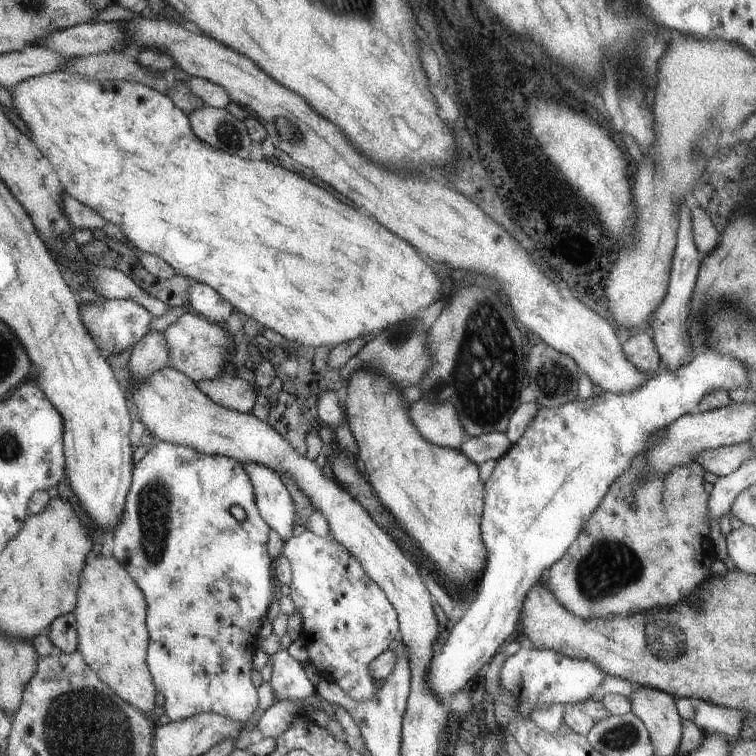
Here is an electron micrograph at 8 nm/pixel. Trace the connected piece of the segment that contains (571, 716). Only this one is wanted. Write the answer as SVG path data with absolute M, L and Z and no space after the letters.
M592 698L577 703L564 705L563 712L564 729L588 736L594 724L600 723L609 714L609 709L605 707L602 701L596 701Z

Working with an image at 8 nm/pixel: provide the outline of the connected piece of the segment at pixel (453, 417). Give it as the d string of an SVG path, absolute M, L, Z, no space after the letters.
M421 398L409 406L409 413L418 432L426 440L438 446L459 449L460 445L470 437L463 427L462 421L459 419L459 414L452 403L433 403L427 398Z

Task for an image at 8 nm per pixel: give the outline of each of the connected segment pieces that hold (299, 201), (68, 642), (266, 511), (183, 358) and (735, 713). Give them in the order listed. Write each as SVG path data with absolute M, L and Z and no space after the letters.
M54 71L53 73L42 75L39 77L31 78L30 80L21 82L20 85L9 90L12 94L13 101L17 113L20 114L22 119L26 122L26 126L31 132L31 136L40 146L41 149L46 153L46 156L54 163L54 166L58 169L60 173L62 182L65 184L66 190L73 196L76 197L81 203L89 206L92 210L95 210L102 218L107 222L112 222L116 226L120 226L121 231L125 234L127 238L127 243L131 244L139 253L152 253L156 256L162 257L168 264L173 265L173 269L178 275L188 277L192 281L199 283L206 283L212 288L215 288L230 304L233 304L234 310L237 309L239 312L243 312L248 316L248 318L253 318L256 322L260 322L262 326L278 332L280 336L283 336L288 341L298 341L305 345L310 346L320 346L320 345L336 345L345 343L346 340L352 340L354 336L360 336L360 334L370 334L374 330L380 330L380 328L386 328L394 322L402 322L402 320L410 320L416 316L416 312L428 304L432 304L434 300L438 300L440 296L440 284L438 284L438 278L434 274L434 270L430 266L426 266L426 262L416 254L416 250L402 238L398 238L396 234L392 234L390 230L386 230L382 224L374 222L370 216L364 216L362 212L354 210L352 206L340 202L338 198L334 198L330 192L326 192L324 188L312 184L310 180L306 178L300 178L298 174L286 170L286 168L280 168L280 166L274 166L274 164L268 164L264 160L242 160L240 156L230 156L222 150L216 150L216 148L210 148L208 144L200 142L194 132L192 132L191 122L189 120L189 115L182 112L181 108L176 108L177 104L174 104L168 95L164 96L164 93L158 92L156 89L150 88L149 85L142 83L137 83L134 81L127 80L114 80L114 79L90 79L89 77L84 78L83 76L69 73L68 71Z
M97 554L90 558L81 572L78 608L75 613L59 616L50 628L50 638L57 651L64 653L81 652L87 664L97 675L105 681L122 700L129 702L142 712L152 714L154 698L156 698L156 686L153 675L149 669L149 629L148 629L148 601L145 593L137 581L130 576L129 571L113 556Z
M246 463L245 468L253 481L257 507L261 516L281 538L292 537L294 528L294 503L285 481L273 468L258 463Z
M193 310L182 314L163 333L169 347L168 366L178 369L196 384L222 375L225 364L234 358L232 354L235 354L236 344L234 336L228 334L226 325L211 322Z
M697 699L696 714L694 722L696 726L706 733L722 733L732 738L740 739L742 722L748 712L723 707Z

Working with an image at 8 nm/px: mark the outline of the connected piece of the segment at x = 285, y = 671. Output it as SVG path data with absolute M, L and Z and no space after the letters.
M284 648L273 655L270 686L278 699L305 699L316 692L317 687L308 679L305 668Z

